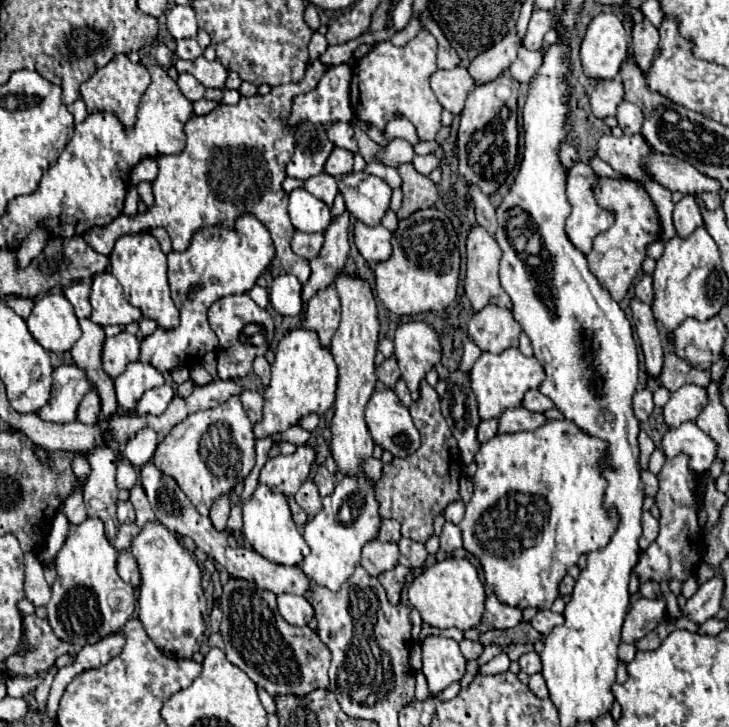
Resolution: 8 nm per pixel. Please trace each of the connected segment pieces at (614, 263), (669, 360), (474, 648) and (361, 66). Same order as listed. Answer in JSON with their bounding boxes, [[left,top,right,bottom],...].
[[587,178,661,302],[657,352,709,386],[461,640,483,660],[351,30,441,140]]

